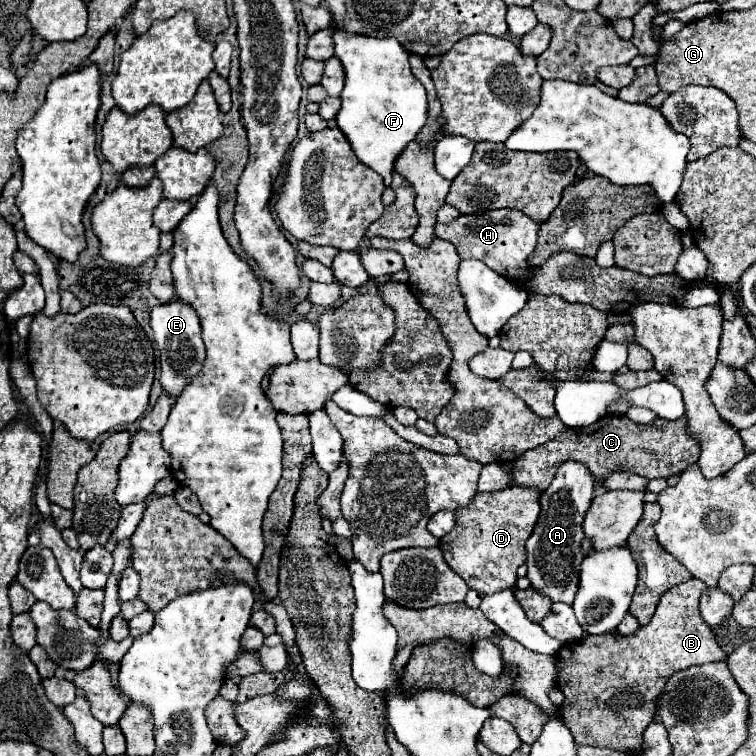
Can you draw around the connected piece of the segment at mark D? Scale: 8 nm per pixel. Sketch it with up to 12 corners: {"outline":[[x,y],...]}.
{"outline":[[509,484],[455,510],[445,562],[481,594],[513,588],[541,512]]}

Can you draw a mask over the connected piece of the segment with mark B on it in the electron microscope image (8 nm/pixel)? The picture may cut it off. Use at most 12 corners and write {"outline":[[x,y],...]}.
{"outline":[[707,586],[663,594],[631,636],[557,656],[577,744],[637,750],[675,670],[725,660]]}

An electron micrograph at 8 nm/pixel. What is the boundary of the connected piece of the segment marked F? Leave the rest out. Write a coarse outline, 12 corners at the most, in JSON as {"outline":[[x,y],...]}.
{"outline":[[333,30],[345,68],[335,120],[391,184],[427,120],[395,38]]}

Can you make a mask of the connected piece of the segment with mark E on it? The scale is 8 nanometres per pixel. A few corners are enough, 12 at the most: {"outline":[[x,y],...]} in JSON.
{"outline":[[181,300],[151,310],[161,386],[173,398],[203,366],[199,318]]}

